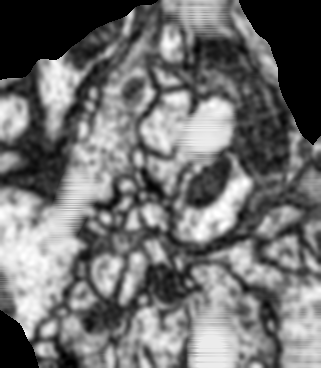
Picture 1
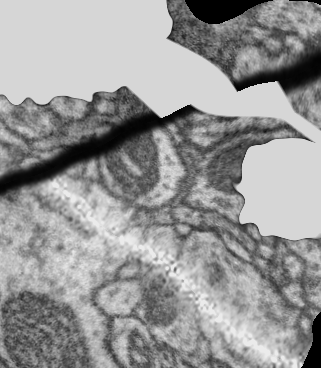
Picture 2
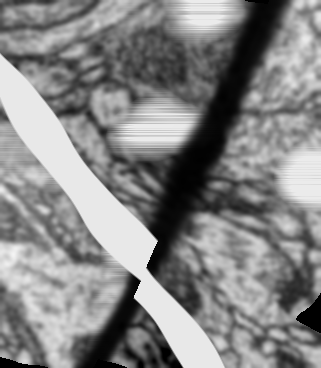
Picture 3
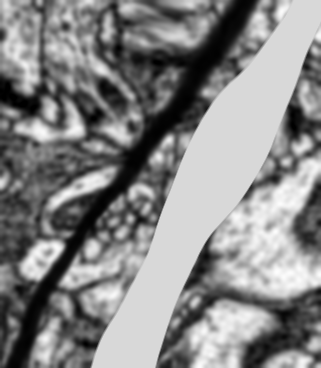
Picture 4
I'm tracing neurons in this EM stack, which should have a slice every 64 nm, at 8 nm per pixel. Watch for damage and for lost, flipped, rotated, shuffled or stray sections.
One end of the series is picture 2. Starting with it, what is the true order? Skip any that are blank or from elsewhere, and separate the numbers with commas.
2, 3, 4, 1

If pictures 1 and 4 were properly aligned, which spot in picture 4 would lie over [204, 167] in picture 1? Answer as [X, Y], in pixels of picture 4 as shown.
[65, 233]

